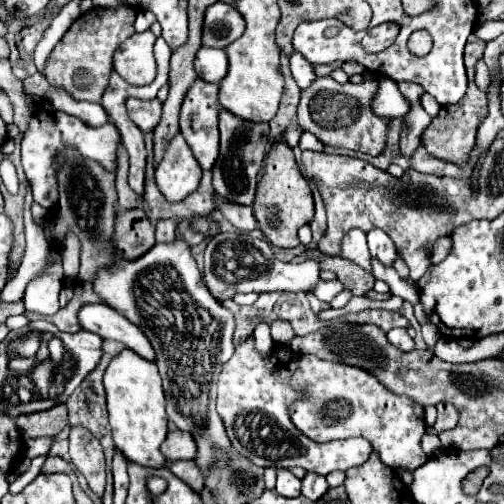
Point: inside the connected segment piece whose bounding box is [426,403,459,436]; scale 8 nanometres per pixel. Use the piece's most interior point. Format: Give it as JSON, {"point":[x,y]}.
{"point":[447,415]}

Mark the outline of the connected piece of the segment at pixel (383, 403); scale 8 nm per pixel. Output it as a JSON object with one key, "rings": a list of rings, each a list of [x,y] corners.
{"rings":[[[301,355],[299,367],[291,383],[299,389],[307,387],[307,391],[311,391],[309,401],[293,405],[291,421],[301,433],[311,437],[313,441],[325,443],[329,439],[333,441],[365,437],[385,465],[405,467],[407,471],[415,471],[429,459],[419,445],[421,435],[427,427],[423,407],[409,397],[391,393],[363,369],[341,363],[327,363],[311,355]]]}

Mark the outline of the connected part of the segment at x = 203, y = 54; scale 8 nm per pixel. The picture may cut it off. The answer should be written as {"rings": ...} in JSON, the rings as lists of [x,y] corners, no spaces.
{"rings":[[[201,47],[195,57],[195,73],[199,79],[219,83],[227,75],[227,55],[223,49]]]}

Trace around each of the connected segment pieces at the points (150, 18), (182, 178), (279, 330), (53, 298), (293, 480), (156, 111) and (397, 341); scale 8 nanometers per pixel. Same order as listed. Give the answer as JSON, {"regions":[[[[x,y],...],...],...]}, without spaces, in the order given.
{"regions":[[[[137,13],[135,19],[135,31],[145,31],[155,23],[155,15],[153,13]]],[[[181,133],[167,147],[159,169],[155,171],[155,181],[169,203],[183,201],[197,189],[201,181],[201,167]]],[[[277,319],[271,323],[271,337],[277,341],[277,343],[289,343],[295,333],[293,333],[293,327],[289,321],[283,321],[283,319]]],[[[53,253],[53,261],[49,263],[45,275],[33,279],[25,289],[25,311],[53,315],[59,311],[59,291],[63,287],[63,267],[59,253]]],[[[279,469],[275,489],[283,497],[299,497],[301,495],[301,479],[297,479],[289,469]]],[[[127,99],[127,113],[131,121],[143,131],[151,131],[161,119],[161,103],[157,99],[141,101],[141,99]]],[[[391,329],[391,331],[387,333],[387,339],[389,339],[397,349],[401,349],[401,351],[411,351],[411,349],[415,349],[415,343],[413,343],[413,339],[409,337],[407,329]]]]}

